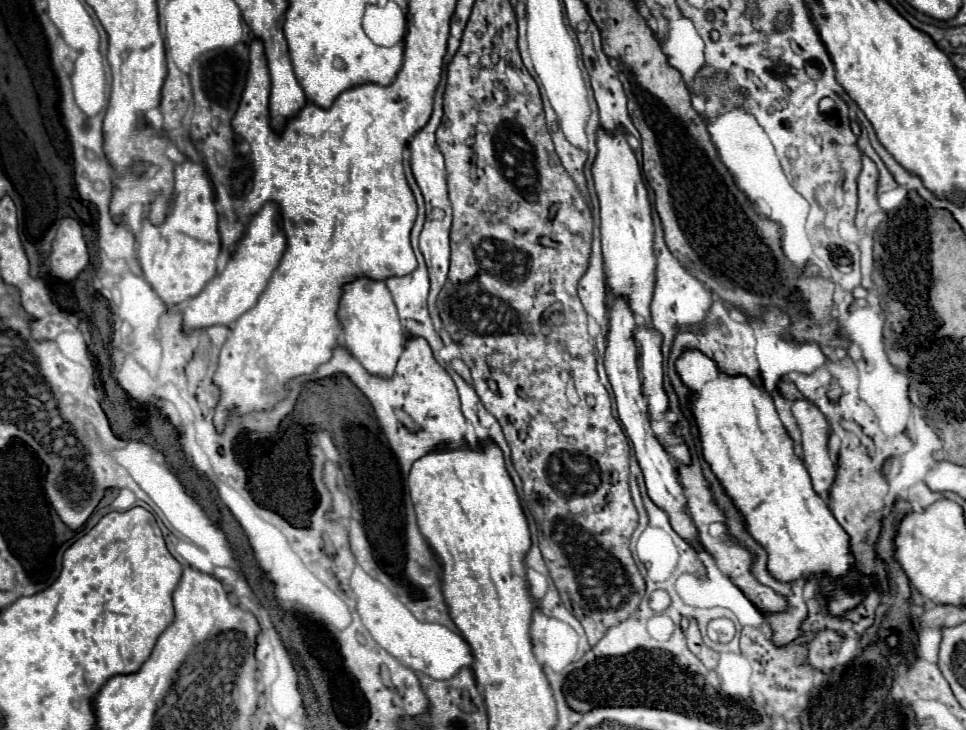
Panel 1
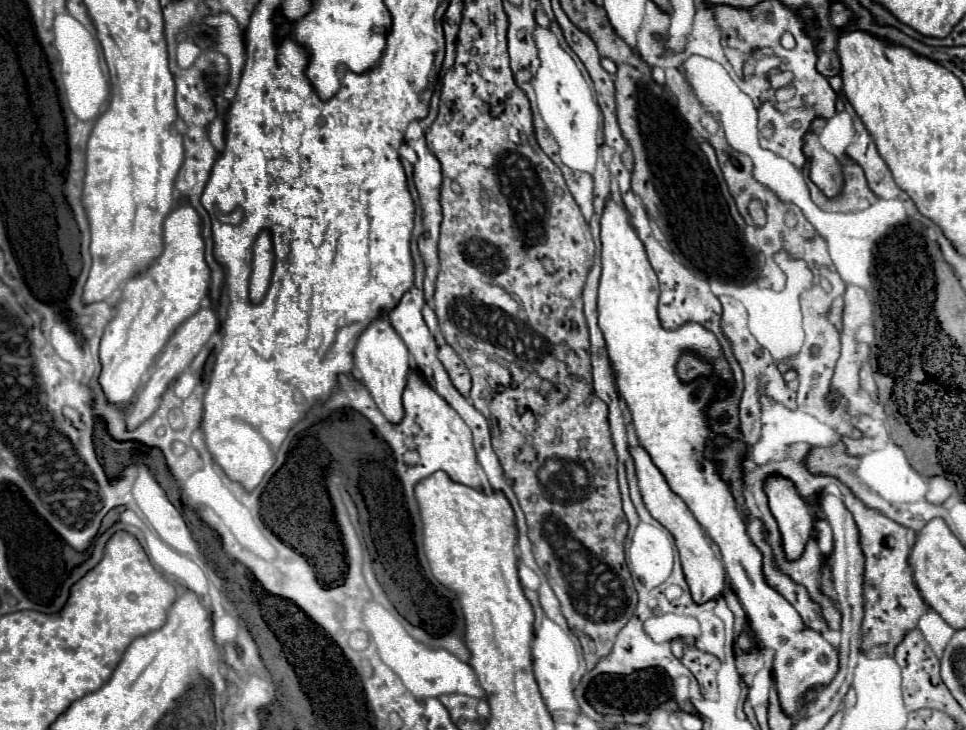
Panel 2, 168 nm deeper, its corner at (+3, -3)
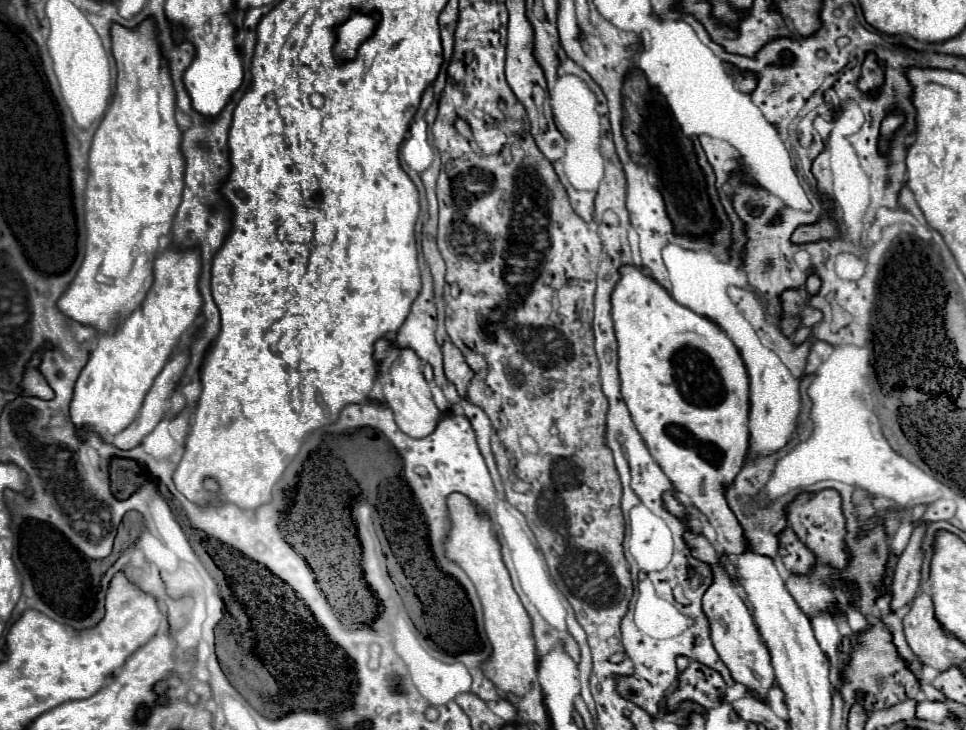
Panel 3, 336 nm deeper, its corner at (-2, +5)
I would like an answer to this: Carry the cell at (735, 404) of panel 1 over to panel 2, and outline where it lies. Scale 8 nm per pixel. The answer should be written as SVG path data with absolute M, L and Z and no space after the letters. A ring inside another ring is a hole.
M771 473L763 481L769 509L779 525L781 543L789 559L799 559L805 551L805 543L817 535L815 511L793 491L793 483L779 473Z

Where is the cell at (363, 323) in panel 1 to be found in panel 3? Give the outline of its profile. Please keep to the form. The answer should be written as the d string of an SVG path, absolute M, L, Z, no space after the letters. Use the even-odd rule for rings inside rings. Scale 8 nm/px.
M380 339L380 341L376 341L374 357L378 361L378 371L380 371L378 381L382 385L384 399L394 413L396 425L414 439L424 439L426 435L434 433L434 427L438 427L438 423L442 419L442 411L436 407L434 399L432 399L430 387L420 369L418 355L414 355L414 351L410 351L410 349L398 349L396 345L390 345L388 341Z

